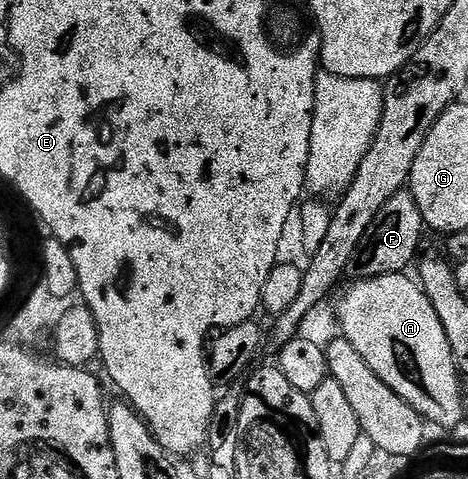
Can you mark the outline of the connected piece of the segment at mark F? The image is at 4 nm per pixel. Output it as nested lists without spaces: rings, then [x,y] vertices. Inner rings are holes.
[[[410,190],[399,191],[388,201],[385,209],[381,209],[381,213],[373,217],[373,225],[369,225],[353,257],[349,268],[350,274],[355,279],[372,279],[378,275],[406,272],[407,266],[411,262],[412,266],[420,254],[419,242],[423,239],[423,231],[425,232],[425,224],[421,217],[421,209],[417,209],[415,204],[415,198],[412,197]]]

